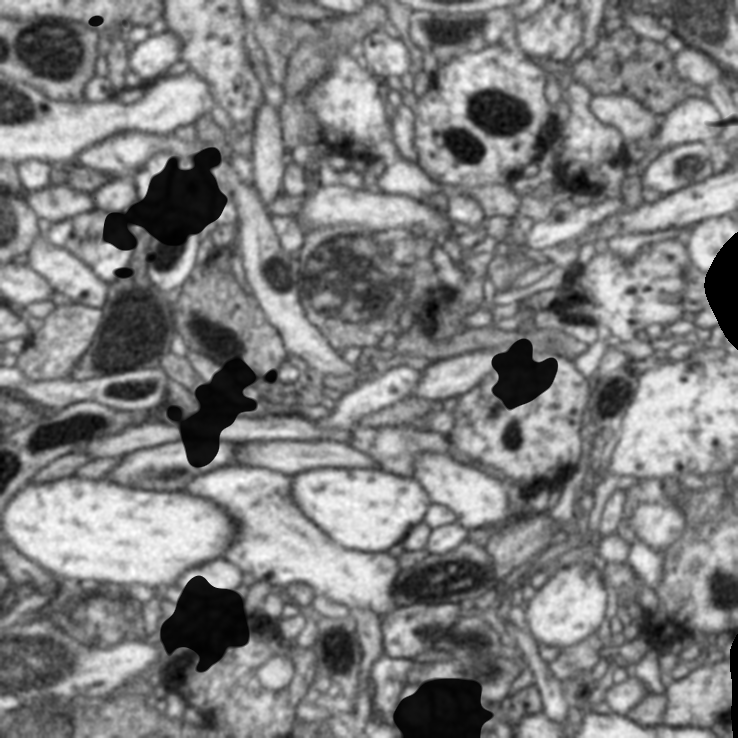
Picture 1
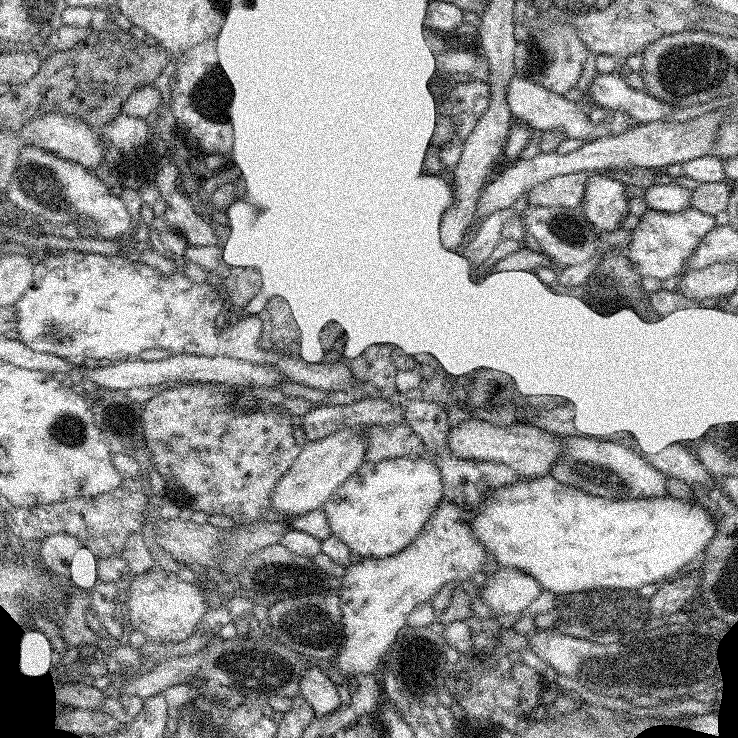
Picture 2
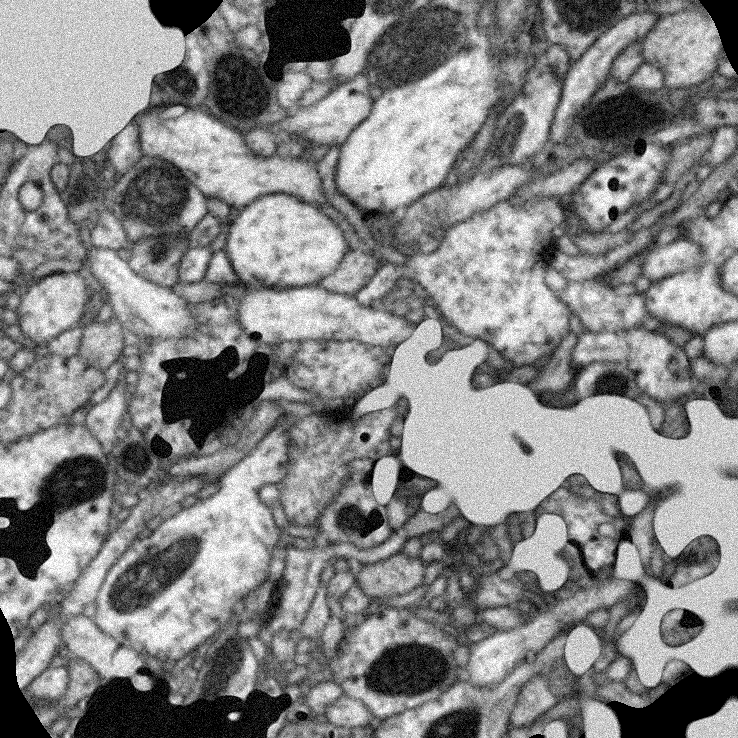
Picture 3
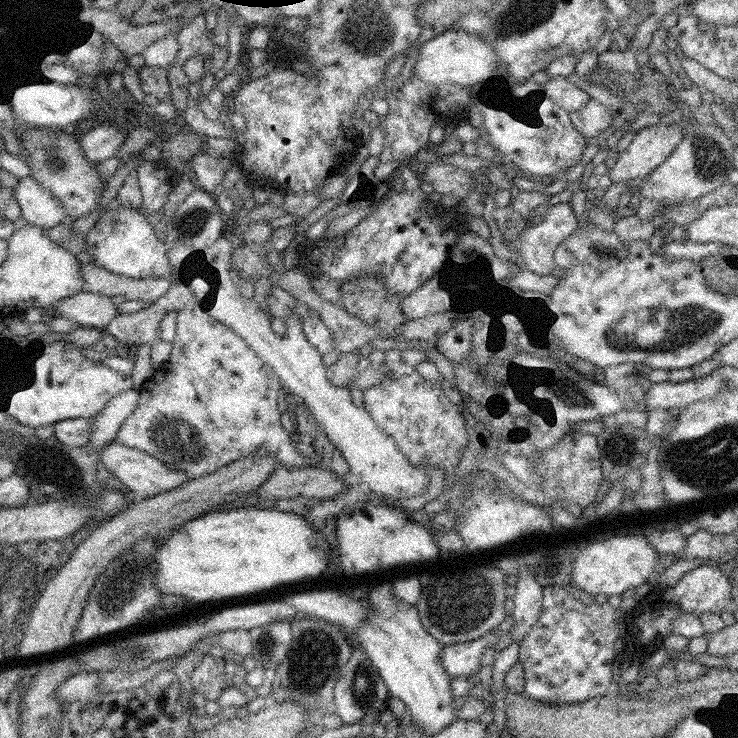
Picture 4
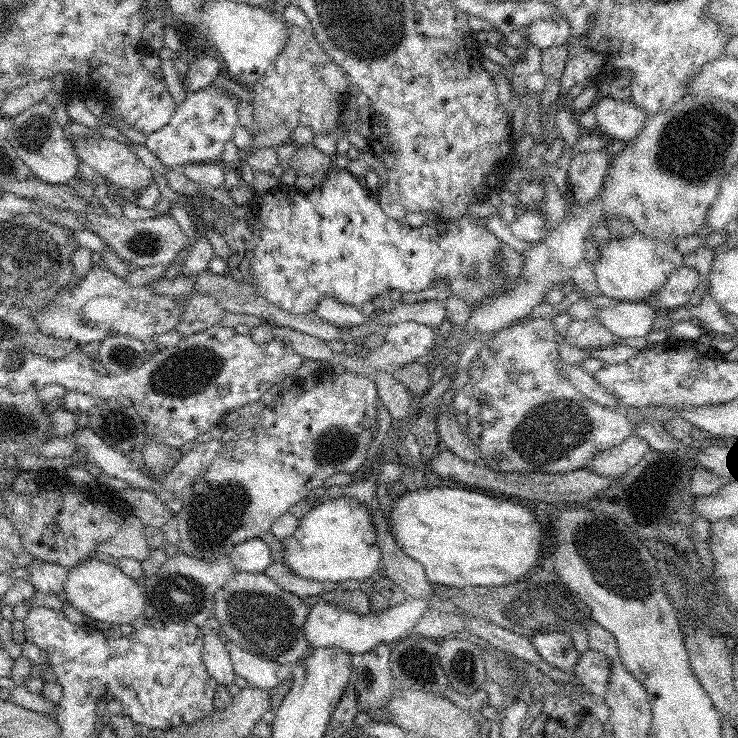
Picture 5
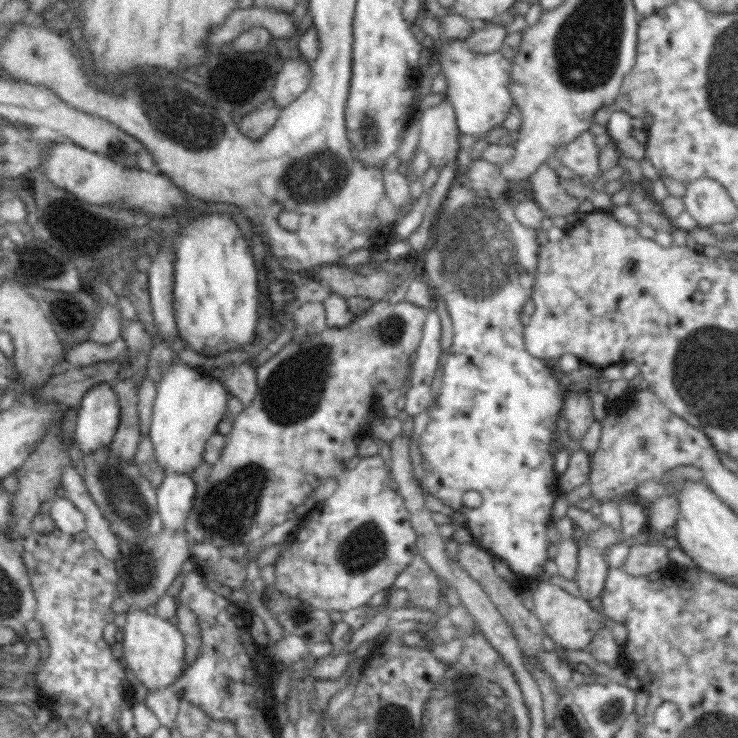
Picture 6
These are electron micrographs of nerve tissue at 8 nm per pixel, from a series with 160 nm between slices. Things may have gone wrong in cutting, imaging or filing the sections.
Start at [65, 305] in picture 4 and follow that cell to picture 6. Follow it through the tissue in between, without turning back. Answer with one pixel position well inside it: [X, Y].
[439, 135]

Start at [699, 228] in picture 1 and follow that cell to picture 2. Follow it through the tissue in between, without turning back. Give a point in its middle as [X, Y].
[7, 278]

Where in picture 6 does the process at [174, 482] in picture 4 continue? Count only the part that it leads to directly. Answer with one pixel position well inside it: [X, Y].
[294, 75]

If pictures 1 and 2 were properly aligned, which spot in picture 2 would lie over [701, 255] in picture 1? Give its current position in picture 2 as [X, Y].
[24, 281]

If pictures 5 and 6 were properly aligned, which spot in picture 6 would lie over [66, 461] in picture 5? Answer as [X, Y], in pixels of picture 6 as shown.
[269, 662]

